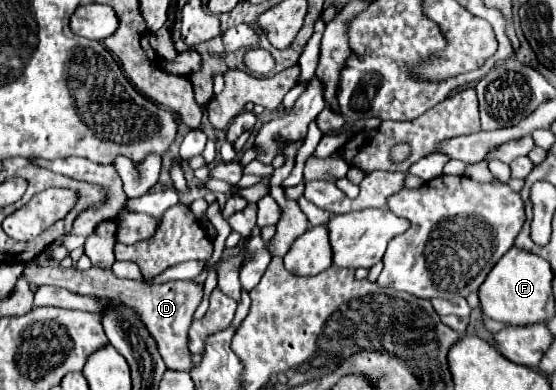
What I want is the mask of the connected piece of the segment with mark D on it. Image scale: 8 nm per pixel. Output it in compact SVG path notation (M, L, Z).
M29 263L25 265L23 273L29 279L29 285L33 289L41 285L55 285L79 295L91 295L97 299L121 299L123 303L129 303L135 311L139 311L151 335L157 339L157 345L161 347L161 355L165 359L167 369L189 371L193 367L191 351L187 347L189 343L187 333L193 323L193 313L201 303L203 285L197 285L193 281L167 281L159 285L147 285L143 281L115 277L111 269L101 269L97 265L91 265L91 269L87 271L79 271L77 267L35 267L33 263Z

